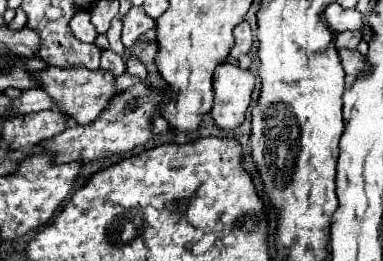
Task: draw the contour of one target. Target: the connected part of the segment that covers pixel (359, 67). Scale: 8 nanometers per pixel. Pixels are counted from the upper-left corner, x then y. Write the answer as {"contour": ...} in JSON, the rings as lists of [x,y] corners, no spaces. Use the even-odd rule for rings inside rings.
{"contour":[[[339,51],[339,57],[341,57],[341,65],[345,69],[345,73],[355,79],[361,75],[361,71],[365,69],[367,61],[365,57],[359,53],[359,51]]]}

